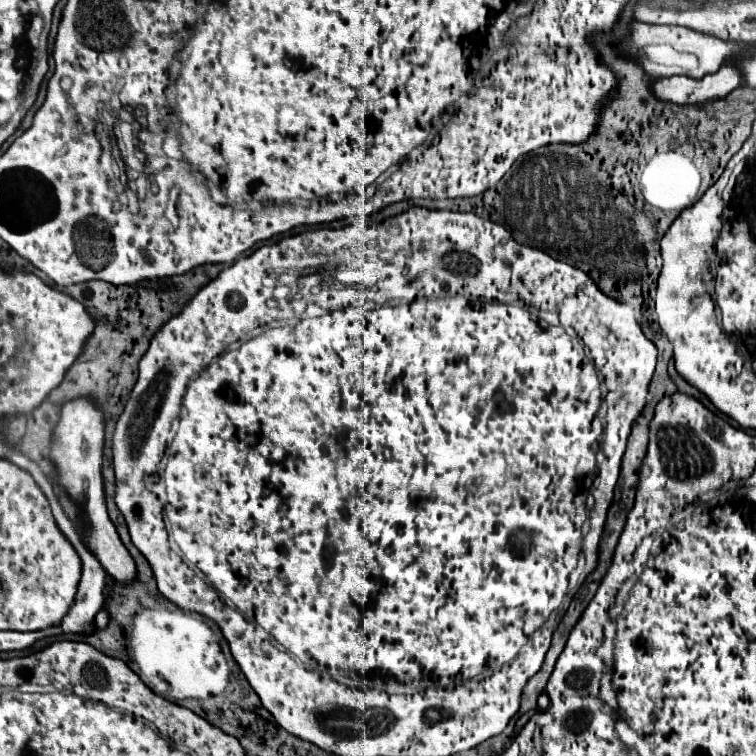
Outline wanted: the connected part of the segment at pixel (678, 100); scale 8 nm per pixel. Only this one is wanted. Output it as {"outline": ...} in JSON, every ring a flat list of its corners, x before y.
{"outline":[[720,67,716,75,706,75,698,81,680,75,660,79,652,83,652,95,664,103,700,105,710,99,724,97,736,87,740,87,740,75,736,75,732,67]]}

